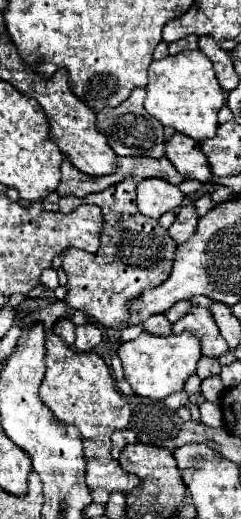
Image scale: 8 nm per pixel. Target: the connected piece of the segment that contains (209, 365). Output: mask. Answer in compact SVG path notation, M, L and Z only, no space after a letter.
M201 356L201 360L197 362L197 376L203 380L203 378L209 378L213 374L219 374L221 372L221 366L217 362L217 358L209 358L209 356Z

